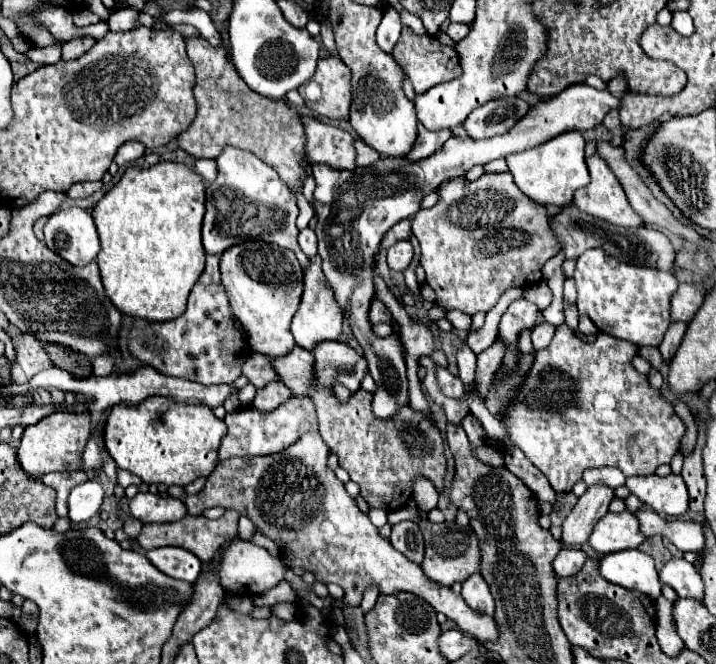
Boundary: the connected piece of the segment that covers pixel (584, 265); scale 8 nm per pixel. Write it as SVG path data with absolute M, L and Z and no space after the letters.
M590 249L578 257L574 281L580 315L588 315L602 333L634 345L658 347L662 343L670 325L670 297L678 289L674 273L621 263L602 249Z

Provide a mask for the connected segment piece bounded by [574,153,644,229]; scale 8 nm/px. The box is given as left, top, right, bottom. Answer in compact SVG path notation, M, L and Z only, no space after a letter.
M598 153L586 158L586 165L592 181L574 193L574 205L580 203L578 207L588 215L614 225L632 229L642 227L642 217L630 207L622 187L618 185L618 179Z

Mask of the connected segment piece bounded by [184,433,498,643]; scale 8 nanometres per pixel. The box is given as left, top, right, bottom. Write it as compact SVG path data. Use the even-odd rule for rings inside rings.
M306 433L290 449L276 453L276 455L270 455L270 457L266 457L266 455L244 457L244 459L232 457L232 459L220 461L214 467L214 471L210 473L206 487L196 495L186 495L184 505L186 505L190 515L202 515L206 509L218 507L218 505L224 507L224 509L234 509L242 515L248 515L252 519L252 523L266 537L270 537L272 541L278 543L280 549L284 549L282 559L294 573L298 573L298 569L300 571L304 569L304 571L314 573L316 579L322 581L322 583L340 585L344 589L344 601L342 603L346 607L360 607L364 591L370 585L376 585L380 595L396 595L400 591L408 591L408 593L414 593L414 595L422 597L424 601L428 601L436 611L444 613L464 633L470 633L480 643L498 641L498 625L496 625L494 617L472 611L460 595L452 593L452 589L440 587L440 585L428 581L426 575L422 573L422 569L416 563L412 563L402 553L398 553L390 545L390 541L378 533L378 529L370 523L370 517L366 513L362 513L358 509L356 501L346 493L344 483L326 467L328 453L330 453L330 449L322 441L320 433Z

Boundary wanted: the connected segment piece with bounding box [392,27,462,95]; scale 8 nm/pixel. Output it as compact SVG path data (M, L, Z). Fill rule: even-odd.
M410 27L402 29L402 35L400 35L398 43L394 45L392 55L398 61L398 65L404 69L406 77L410 79L410 83L412 83L412 87L418 95L426 93L430 87L434 87L438 83L444 83L444 81L450 81L450 79L462 75L462 69L460 69L458 55L456 55L454 47L442 45L432 35L416 35Z

